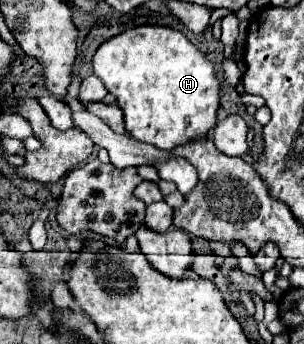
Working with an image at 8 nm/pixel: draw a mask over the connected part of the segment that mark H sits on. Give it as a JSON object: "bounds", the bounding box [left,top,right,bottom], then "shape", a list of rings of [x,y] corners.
{"bounds":[93,26,221,152],"shape":[[[135,26],[135,28],[129,28],[125,30],[123,34],[119,36],[113,36],[111,40],[107,40],[105,44],[99,46],[99,50],[95,52],[93,56],[93,68],[95,68],[95,74],[103,80],[105,88],[117,96],[117,104],[119,108],[123,110],[123,116],[125,116],[125,128],[127,128],[127,134],[139,142],[149,142],[153,144],[155,148],[161,148],[161,150],[167,150],[171,152],[173,148],[177,148],[178,145],[183,145],[191,140],[199,140],[199,138],[207,138],[209,132],[215,128],[217,124],[217,110],[219,110],[219,102],[221,102],[221,82],[217,78],[217,72],[213,68],[213,64],[185,38],[183,32],[175,30],[175,28],[167,28],[167,26]]]}

